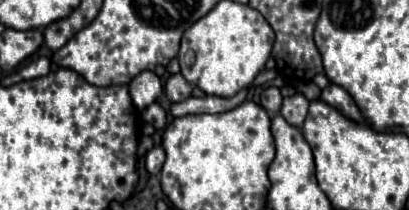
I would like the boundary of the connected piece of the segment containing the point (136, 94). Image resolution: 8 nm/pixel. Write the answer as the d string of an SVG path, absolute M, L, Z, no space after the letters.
M143 71L129 83L129 95L139 111L155 103L161 93L163 93L163 85L153 71Z

